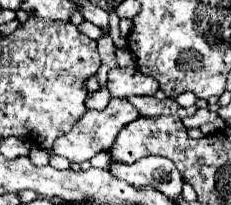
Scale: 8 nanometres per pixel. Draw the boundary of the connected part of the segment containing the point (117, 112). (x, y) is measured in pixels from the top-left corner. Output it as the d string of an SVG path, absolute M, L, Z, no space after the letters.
M110 99L108 107L106 107L104 111L86 111L86 115L82 115L82 119L78 119L78 121L74 123L74 127L72 127L66 135L62 135L62 137L58 137L58 139L54 141L52 151L54 151L56 155L60 155L60 157L66 157L70 163L90 161L96 153L112 147L118 131L120 131L124 125L128 125L130 121L138 119L138 117L140 117L138 109L136 109L132 103L128 103L126 99Z

